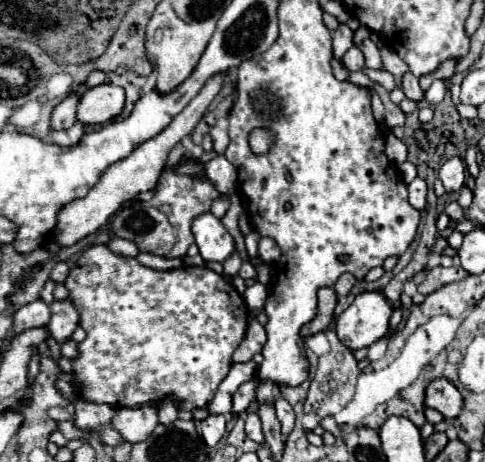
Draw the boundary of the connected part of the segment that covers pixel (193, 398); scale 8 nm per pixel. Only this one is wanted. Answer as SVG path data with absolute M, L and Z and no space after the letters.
M93 245L77 259L65 287L79 313L79 325L87 333L85 341L79 343L81 357L73 361L73 369L85 383L81 397L97 403L119 407L173 399L189 409L203 407L229 373L231 355L247 329L245 301L229 281L209 267L183 265L173 271L155 271L139 265L133 257L113 253L107 245Z

